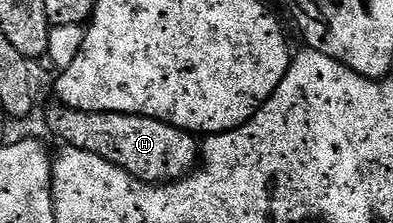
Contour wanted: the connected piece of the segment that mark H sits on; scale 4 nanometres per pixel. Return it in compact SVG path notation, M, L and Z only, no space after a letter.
M55 104L55 107L47 114L47 126L51 129L53 137L63 141L64 147L72 146L81 148L85 152L93 152L93 156L101 156L109 160L109 164L129 172L129 176L142 182L152 184L175 182L179 178L186 178L201 162L200 143L190 130L182 130L176 126L170 126L167 122L156 118L146 118L140 114L98 114L71 110L68 106Z

